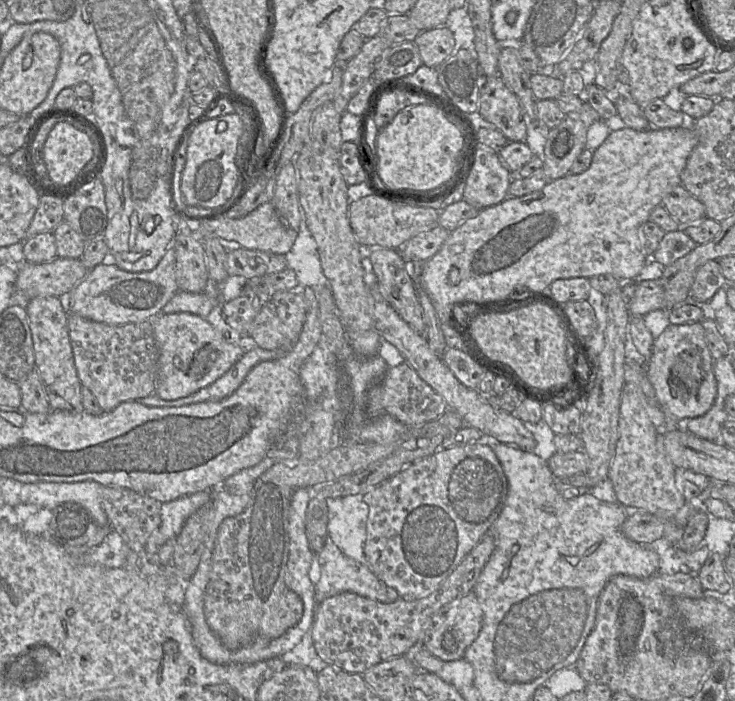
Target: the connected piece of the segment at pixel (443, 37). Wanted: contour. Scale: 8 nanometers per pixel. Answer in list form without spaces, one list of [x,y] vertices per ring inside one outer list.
[[[446,26],[422,31],[414,40],[422,63],[436,68],[456,50],[454,35]]]

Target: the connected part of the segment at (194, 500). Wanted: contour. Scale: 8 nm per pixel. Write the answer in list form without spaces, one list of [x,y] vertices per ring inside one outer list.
[[[206,489],[161,503],[161,521],[158,528],[149,537],[145,550],[156,555],[159,548],[169,539],[176,539],[186,520],[201,506],[212,499],[213,489]]]

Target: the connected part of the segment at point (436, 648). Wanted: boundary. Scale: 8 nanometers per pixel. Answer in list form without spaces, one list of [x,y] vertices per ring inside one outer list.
[[[473,592],[465,594],[440,608],[425,628],[419,646],[443,661],[454,661],[478,637],[483,624],[483,610]]]

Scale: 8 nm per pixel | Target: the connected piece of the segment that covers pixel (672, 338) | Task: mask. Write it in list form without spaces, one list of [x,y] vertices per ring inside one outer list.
[[[701,322],[670,325],[654,340],[646,372],[659,405],[677,421],[704,415],[717,395],[714,359],[709,351]]]

